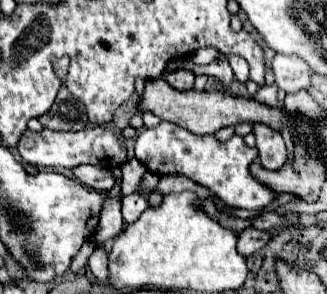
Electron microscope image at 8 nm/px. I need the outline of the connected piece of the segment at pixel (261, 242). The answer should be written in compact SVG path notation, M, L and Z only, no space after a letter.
M247 227L245 231L239 233L239 241L237 241L237 251L243 257L249 257L251 253L255 253L257 249L265 247L269 243L269 233L267 231L259 231L253 227Z

